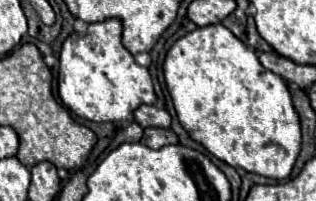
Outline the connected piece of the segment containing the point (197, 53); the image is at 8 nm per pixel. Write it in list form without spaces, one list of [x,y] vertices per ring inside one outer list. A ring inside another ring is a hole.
[[[212,24],[196,28],[176,40],[164,60],[164,78],[178,120],[192,140],[200,142],[210,154],[234,168],[274,180],[284,180],[290,176],[300,152],[300,120],[292,106],[288,86],[280,76],[266,70],[258,62],[254,50],[240,42],[226,26]]]

